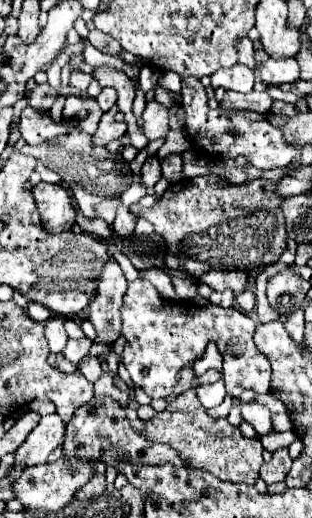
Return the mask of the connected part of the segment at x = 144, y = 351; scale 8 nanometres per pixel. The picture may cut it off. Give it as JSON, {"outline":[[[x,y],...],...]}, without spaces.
{"outline":[[[140,277],[136,281],[128,283],[128,291],[124,293],[124,303],[120,309],[120,317],[122,317],[122,335],[126,337],[126,345],[124,345],[124,367],[128,369],[132,381],[136,387],[140,387],[146,395],[150,395],[152,399],[166,399],[172,389],[176,387],[178,379],[180,379],[180,369],[188,367],[190,363],[202,359],[206,347],[210,341],[216,343],[220,355],[222,355],[222,381],[226,385],[226,393],[230,397],[238,397],[244,389],[250,389],[254,393],[268,393],[270,391],[270,365],[268,359],[258,351],[258,347],[254,345],[254,329],[256,325],[252,323],[250,317],[246,317],[244,313],[236,311],[236,309],[222,309],[218,305],[196,305],[192,301],[176,301],[176,303],[166,303],[158,291],[154,289],[154,285]]]}

